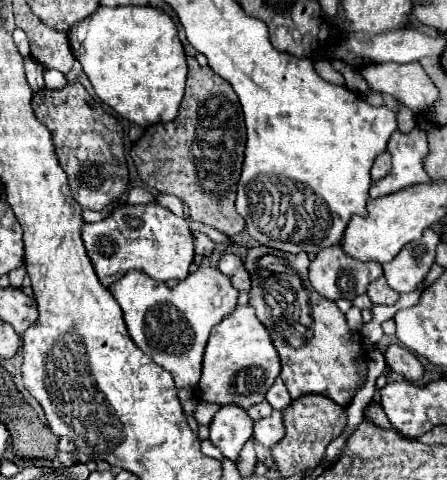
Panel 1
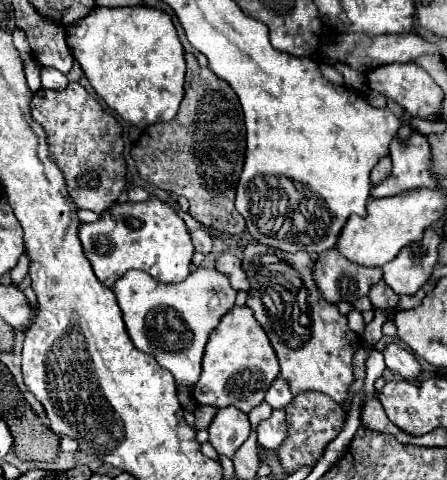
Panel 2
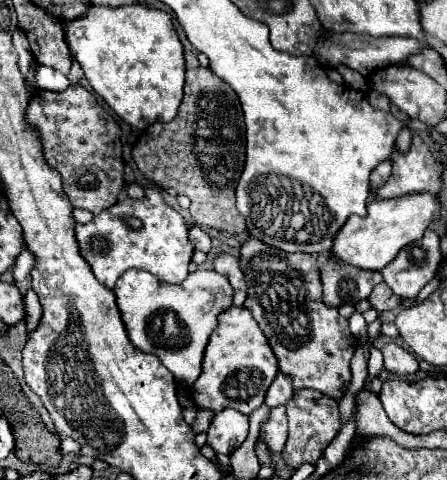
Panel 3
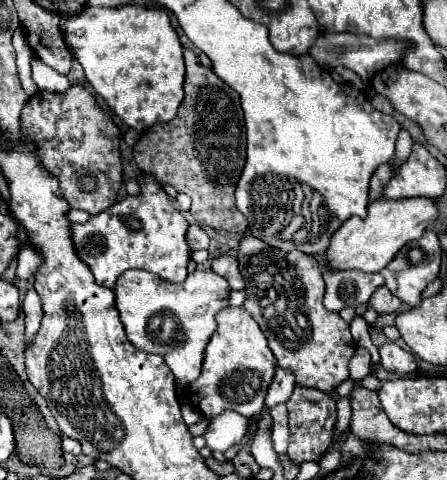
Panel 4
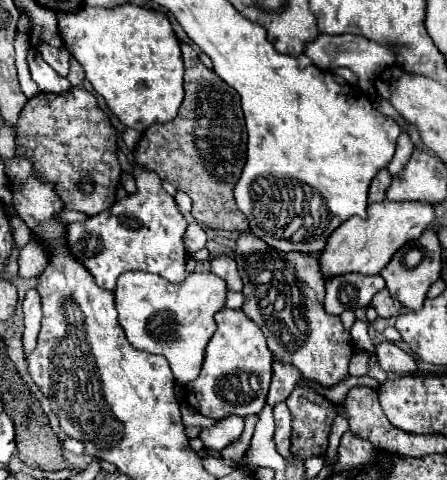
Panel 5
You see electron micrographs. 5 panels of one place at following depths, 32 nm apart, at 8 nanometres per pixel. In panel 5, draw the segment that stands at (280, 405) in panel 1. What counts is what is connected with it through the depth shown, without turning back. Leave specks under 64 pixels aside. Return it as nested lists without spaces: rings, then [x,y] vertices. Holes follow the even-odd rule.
[[[274,360],[272,368],[274,368],[272,384],[270,384],[270,392],[268,392],[266,402],[270,406],[276,406],[292,394],[292,390],[296,388],[296,382],[300,380],[300,372],[296,372],[296,368],[292,364],[282,364],[280,360]]]

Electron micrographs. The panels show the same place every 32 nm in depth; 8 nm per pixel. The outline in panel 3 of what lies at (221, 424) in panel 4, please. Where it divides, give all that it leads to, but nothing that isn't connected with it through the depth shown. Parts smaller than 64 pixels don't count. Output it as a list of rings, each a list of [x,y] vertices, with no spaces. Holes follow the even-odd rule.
[[[228,408],[212,418],[210,430],[206,432],[206,436],[208,436],[208,446],[214,452],[230,454],[248,436],[248,416]]]

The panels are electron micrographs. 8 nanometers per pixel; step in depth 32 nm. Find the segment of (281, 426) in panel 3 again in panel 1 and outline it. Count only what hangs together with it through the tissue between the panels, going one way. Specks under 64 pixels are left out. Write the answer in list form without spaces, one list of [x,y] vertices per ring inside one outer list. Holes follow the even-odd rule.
[[[274,410],[268,418],[262,418],[254,424],[254,438],[266,448],[274,448],[284,438],[284,418],[280,410]]]

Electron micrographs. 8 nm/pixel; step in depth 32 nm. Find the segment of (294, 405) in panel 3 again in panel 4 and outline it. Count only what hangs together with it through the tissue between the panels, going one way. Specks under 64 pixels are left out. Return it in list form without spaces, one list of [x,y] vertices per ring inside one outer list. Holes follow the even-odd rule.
[[[296,386],[294,394],[286,402],[286,406],[288,406],[288,414],[290,414],[288,458],[298,464],[302,464],[306,460],[322,458],[332,442],[332,428],[336,424],[336,402],[320,390]]]

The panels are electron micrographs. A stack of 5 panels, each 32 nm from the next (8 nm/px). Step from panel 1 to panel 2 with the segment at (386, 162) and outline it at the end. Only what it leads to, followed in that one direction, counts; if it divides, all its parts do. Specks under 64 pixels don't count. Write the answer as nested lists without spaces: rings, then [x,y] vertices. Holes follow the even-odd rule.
[[[386,156],[386,158],[382,158],[382,160],[372,168],[372,174],[370,174],[372,186],[378,186],[380,182],[384,182],[384,180],[388,178],[390,170],[392,170],[392,162],[390,162],[390,158]]]

